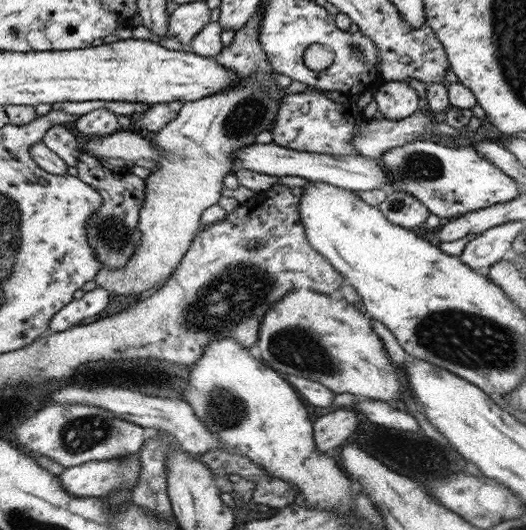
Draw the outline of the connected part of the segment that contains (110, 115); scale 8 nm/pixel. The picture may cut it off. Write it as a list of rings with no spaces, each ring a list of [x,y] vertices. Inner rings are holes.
[[[106,108],[94,109],[80,115],[73,123],[73,128],[87,138],[106,136],[120,130],[118,115]]]

